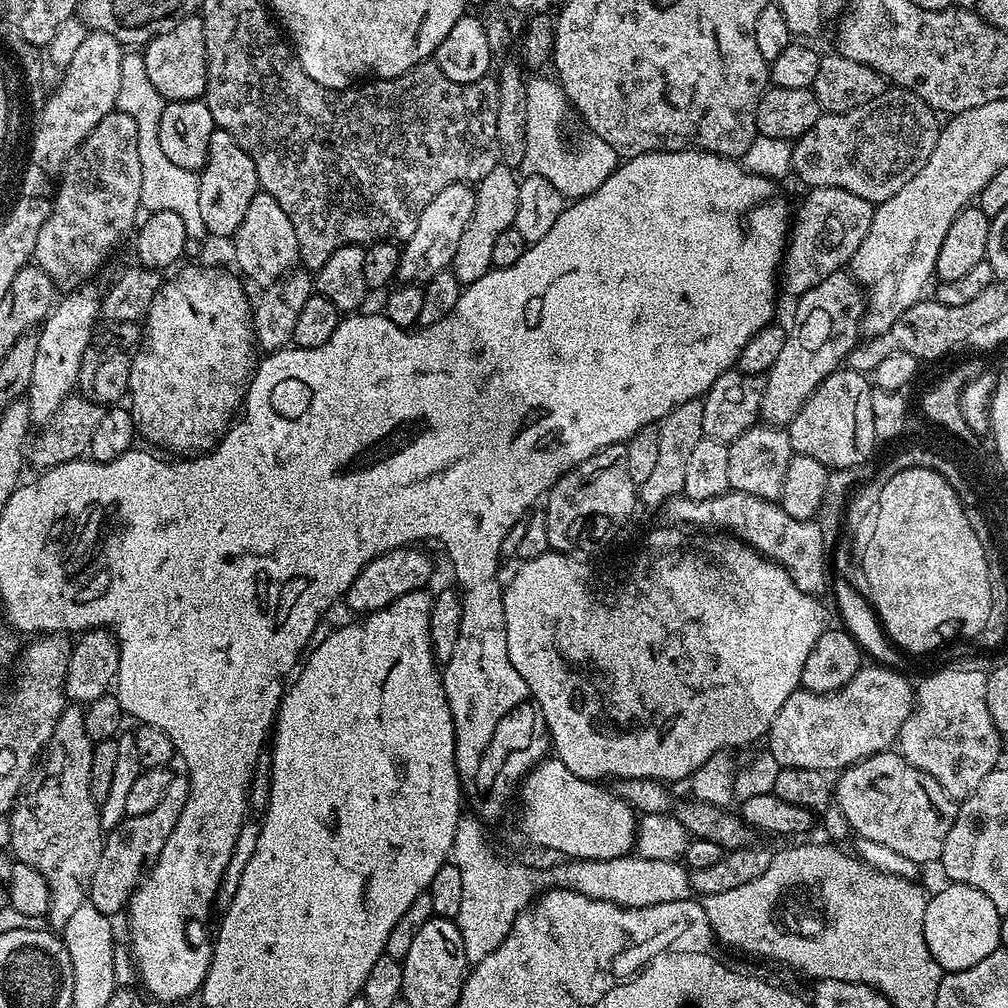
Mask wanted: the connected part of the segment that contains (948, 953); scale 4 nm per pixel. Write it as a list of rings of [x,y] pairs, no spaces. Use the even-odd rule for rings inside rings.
[[[945,883],[941,892],[932,892],[926,906],[924,919],[924,937],[926,946],[945,973],[970,970],[970,966],[978,966],[982,958],[994,954],[1001,947],[1000,922],[1002,914],[982,894],[982,890],[974,890],[974,886]]]

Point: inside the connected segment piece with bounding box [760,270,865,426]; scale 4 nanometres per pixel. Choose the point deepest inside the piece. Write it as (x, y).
(828, 317)

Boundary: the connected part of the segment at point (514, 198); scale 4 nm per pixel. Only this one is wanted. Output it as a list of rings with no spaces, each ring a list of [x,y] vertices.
[[[498,163],[494,166],[494,170],[490,170],[490,174],[486,174],[486,178],[478,181],[474,214],[466,230],[462,230],[458,250],[450,265],[450,270],[460,279],[461,285],[467,286],[478,282],[478,278],[492,271],[494,241],[498,238],[498,234],[502,234],[502,230],[513,227],[518,212],[520,180],[516,175],[513,169]]]

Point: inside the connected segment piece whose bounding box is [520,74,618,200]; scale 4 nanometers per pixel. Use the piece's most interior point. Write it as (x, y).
(576, 169)

